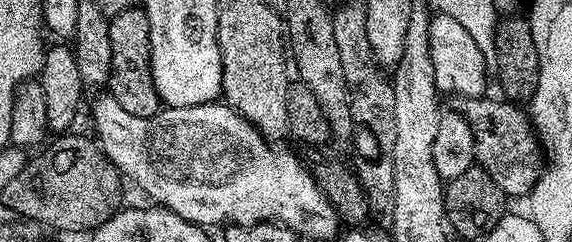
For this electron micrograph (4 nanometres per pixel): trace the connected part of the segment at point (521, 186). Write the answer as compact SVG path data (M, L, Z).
M453 95L450 99L450 106L449 109L453 113L457 113L461 115L465 121L469 124L469 126L473 130L473 138L474 138L474 157L475 157L475 163L479 166L479 169L482 169L486 172L488 172L489 176L492 177L492 180L495 180L497 186L501 188L502 193L505 197L510 198L510 196L514 198L526 198L529 197L531 191L534 190L534 186L536 182L539 180L539 176L542 173L544 169L544 156L541 149L541 143L537 141L536 137L536 128L533 124L533 122L530 119L529 113L522 107L522 109L518 108L519 106L517 103L514 103L510 100L492 100L490 99L490 96L483 96L481 98L468 98L468 97L460 97L458 95Z

